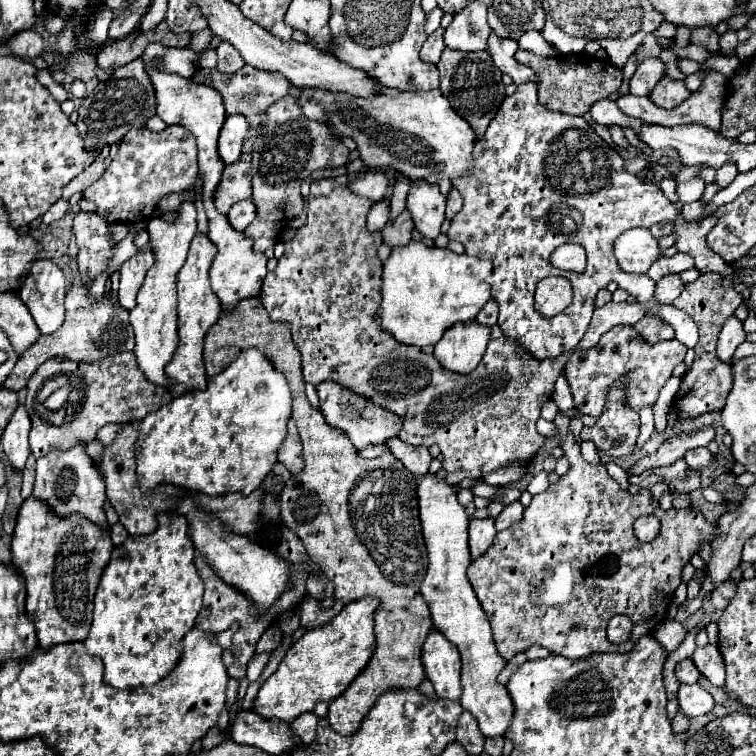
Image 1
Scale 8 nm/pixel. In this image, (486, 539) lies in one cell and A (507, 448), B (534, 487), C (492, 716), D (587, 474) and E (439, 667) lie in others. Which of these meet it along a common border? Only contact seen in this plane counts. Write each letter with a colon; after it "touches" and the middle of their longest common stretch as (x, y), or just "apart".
A: apart
B: apart
C: touches (468, 539)
D: touches (487, 548)
E: apart

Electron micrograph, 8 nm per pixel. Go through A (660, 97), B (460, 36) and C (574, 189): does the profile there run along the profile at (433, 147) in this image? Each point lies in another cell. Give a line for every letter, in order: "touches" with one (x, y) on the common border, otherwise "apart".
A: apart
B: apart
C: touches (470, 165)

